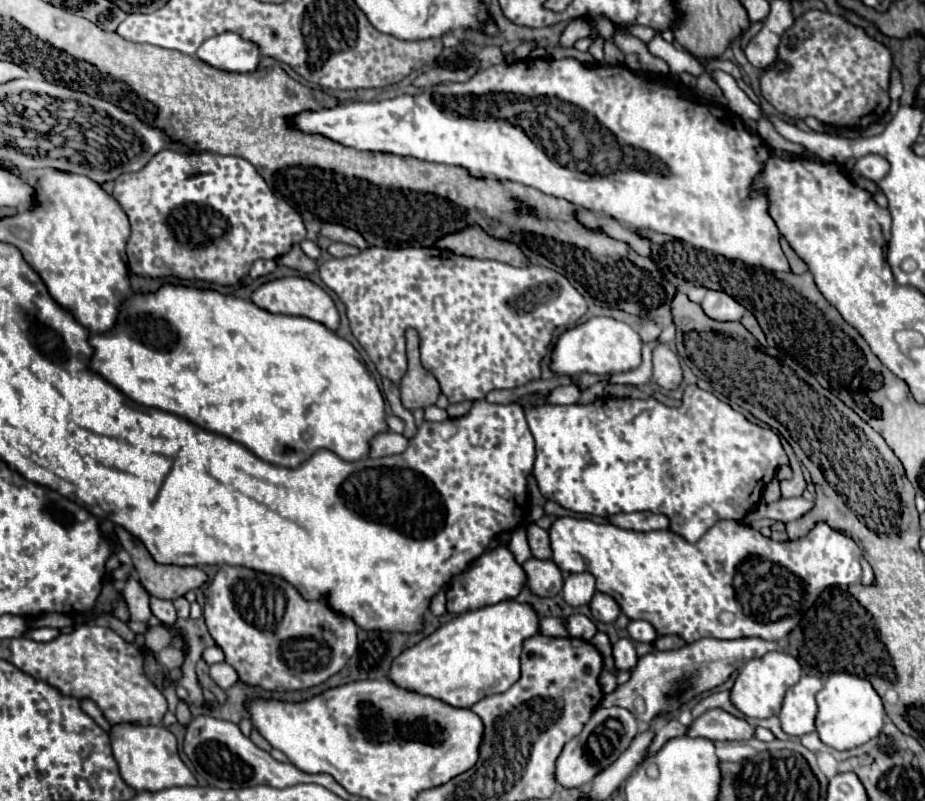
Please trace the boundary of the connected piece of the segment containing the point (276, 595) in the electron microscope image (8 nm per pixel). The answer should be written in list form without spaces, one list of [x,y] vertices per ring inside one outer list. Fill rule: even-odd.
[[[222,565],[204,595],[206,605],[202,613],[210,635],[224,651],[226,663],[230,663],[238,671],[240,679],[250,685],[260,685],[270,691],[296,691],[320,685],[338,673],[358,647],[358,627],[352,617],[336,613],[326,597],[312,601],[304,599],[300,591],[282,577],[260,573],[248,567]]]

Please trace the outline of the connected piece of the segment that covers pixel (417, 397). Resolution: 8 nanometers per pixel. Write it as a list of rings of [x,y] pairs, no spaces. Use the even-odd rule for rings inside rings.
[[[414,329],[406,331],[408,347],[408,373],[400,381],[402,405],[406,409],[418,409],[434,405],[440,395],[440,383],[420,363],[420,337]]]

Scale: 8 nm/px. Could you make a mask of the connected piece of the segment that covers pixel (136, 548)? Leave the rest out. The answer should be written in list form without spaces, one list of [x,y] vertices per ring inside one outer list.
[[[116,527],[116,537],[132,557],[132,565],[142,587],[158,599],[176,599],[206,583],[206,573],[200,567],[160,565],[152,559],[146,547],[126,529]]]

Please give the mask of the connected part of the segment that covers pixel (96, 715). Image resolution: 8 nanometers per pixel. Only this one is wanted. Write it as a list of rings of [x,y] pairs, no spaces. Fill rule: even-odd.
[[[83,699],[80,701],[80,706],[82,710],[87,713],[90,717],[94,719],[94,721],[107,733],[109,733],[111,725],[108,721],[105,721],[105,717],[103,716],[100,709],[97,705],[90,699]]]

